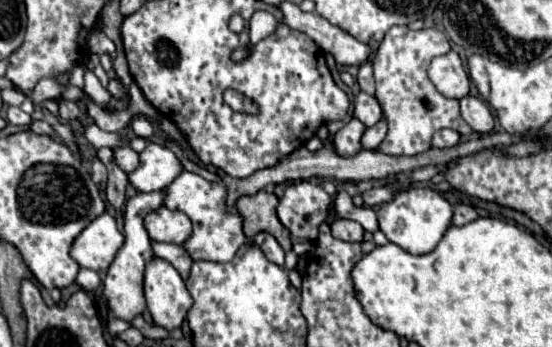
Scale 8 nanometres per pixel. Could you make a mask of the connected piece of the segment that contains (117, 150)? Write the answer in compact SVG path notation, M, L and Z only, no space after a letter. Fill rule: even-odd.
M121 145L121 147L113 147L113 159L115 163L125 171L125 173L131 173L137 169L139 165L139 155L131 149L131 145Z

